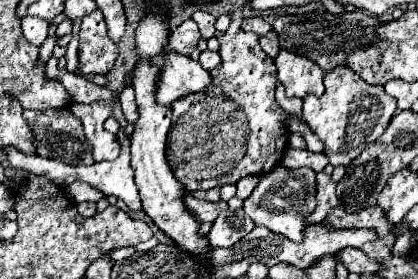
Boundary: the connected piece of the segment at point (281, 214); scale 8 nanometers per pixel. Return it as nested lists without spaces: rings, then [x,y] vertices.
[[[279,165],[277,169],[269,171],[267,175],[261,175],[257,187],[253,193],[245,199],[245,213],[253,219],[255,225],[265,225],[269,231],[285,235],[287,239],[301,243],[303,229],[307,227],[307,217],[315,211],[317,199],[315,199],[315,171],[309,167],[301,169],[287,169],[285,165]]]

